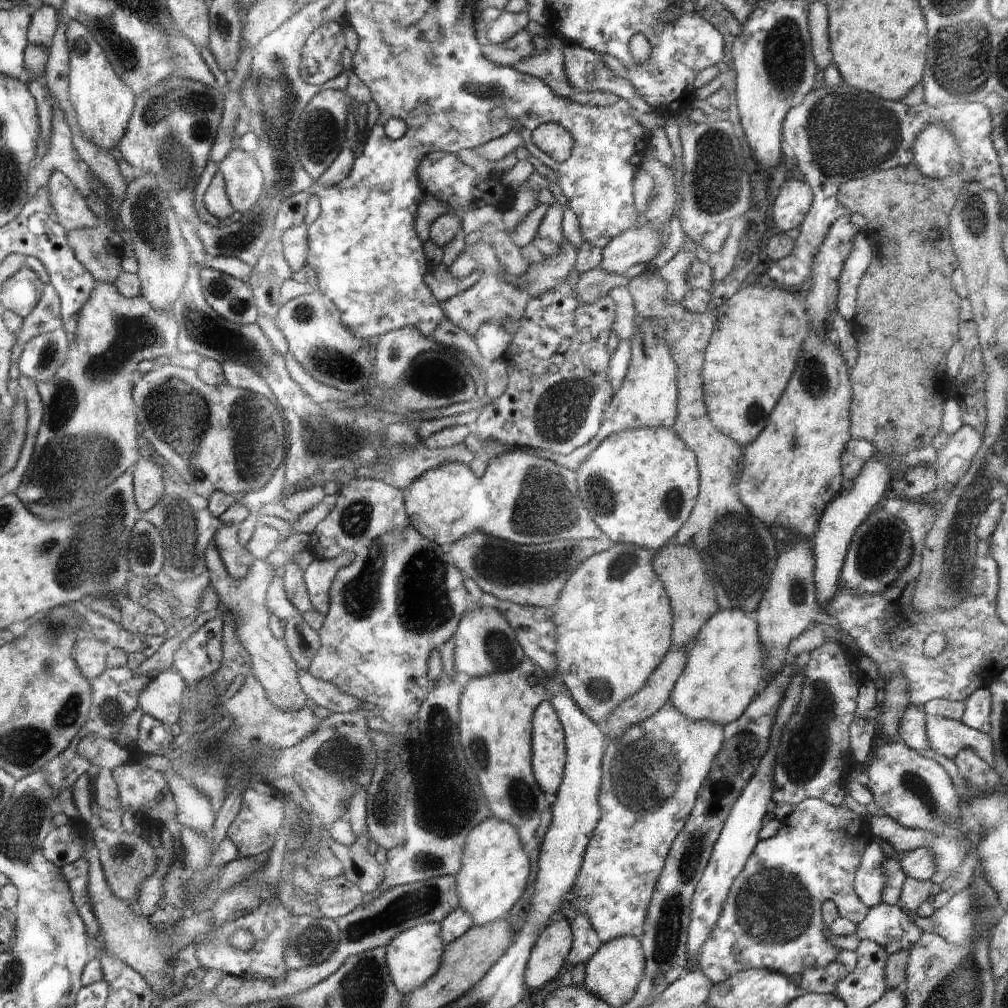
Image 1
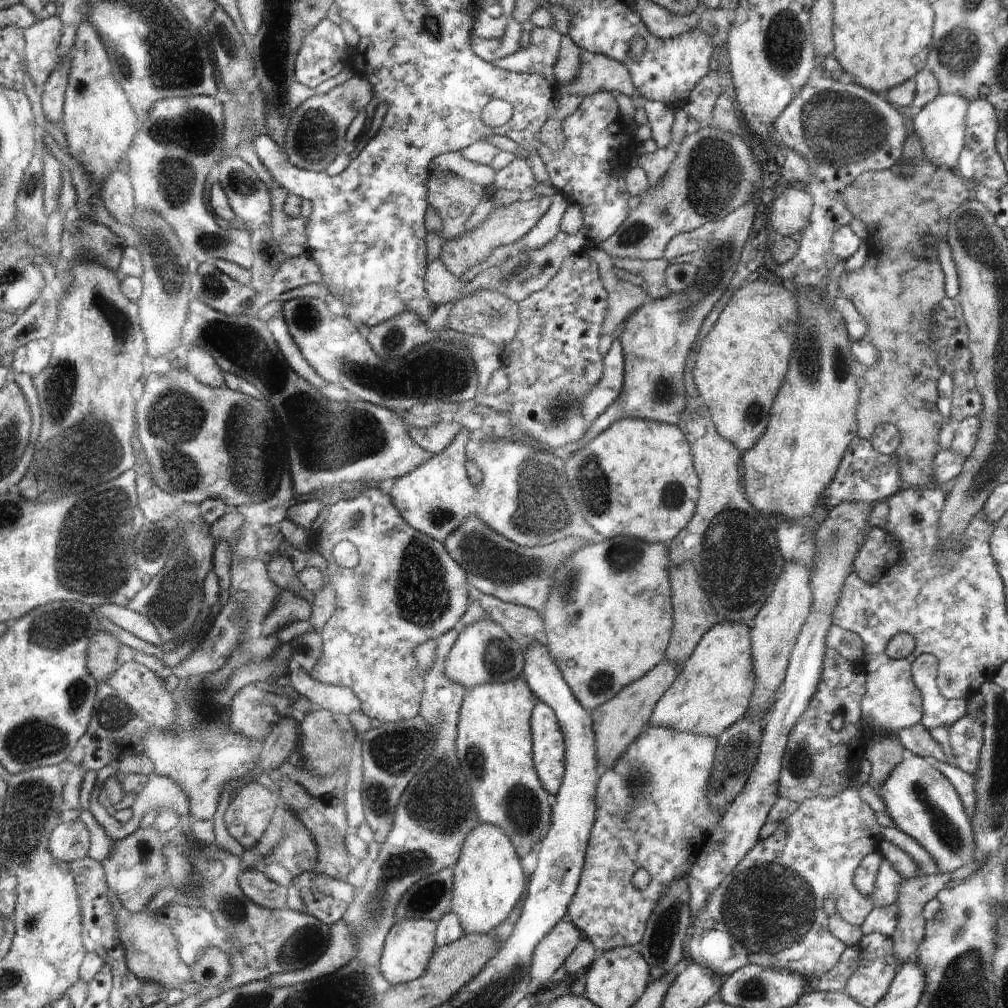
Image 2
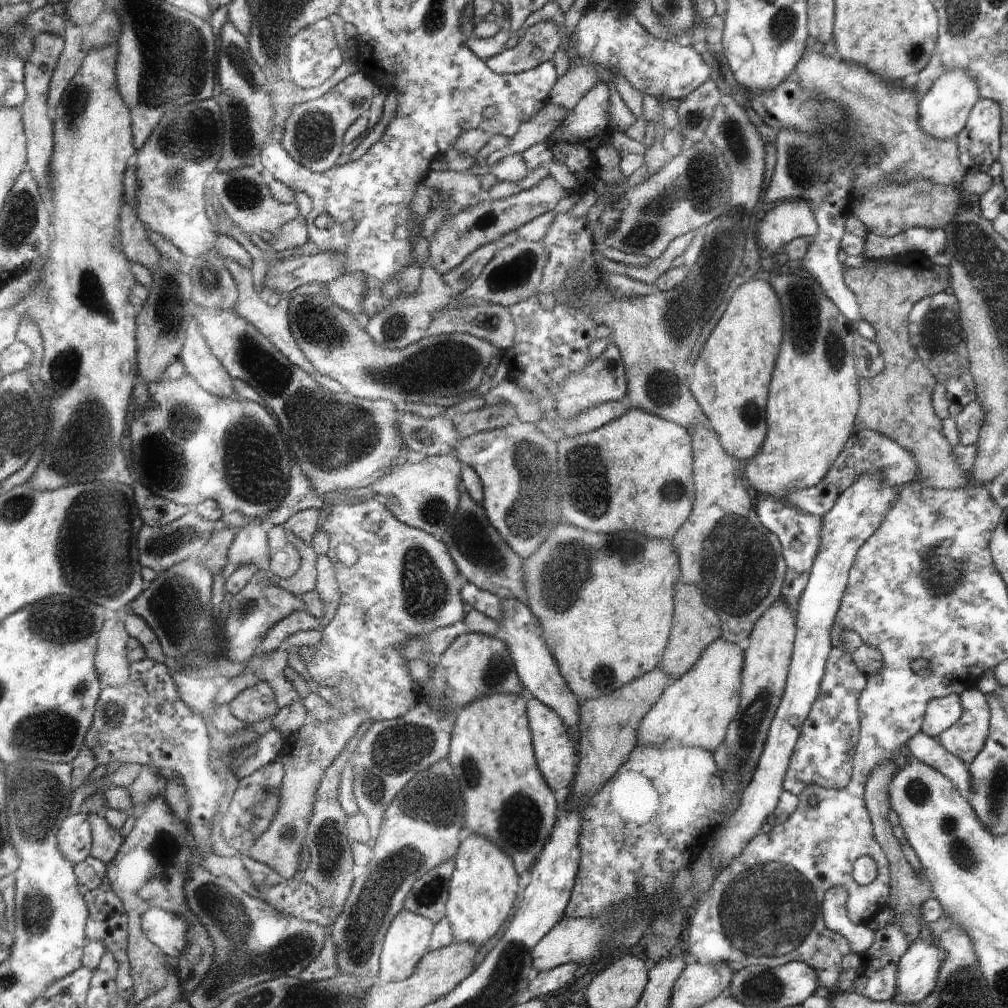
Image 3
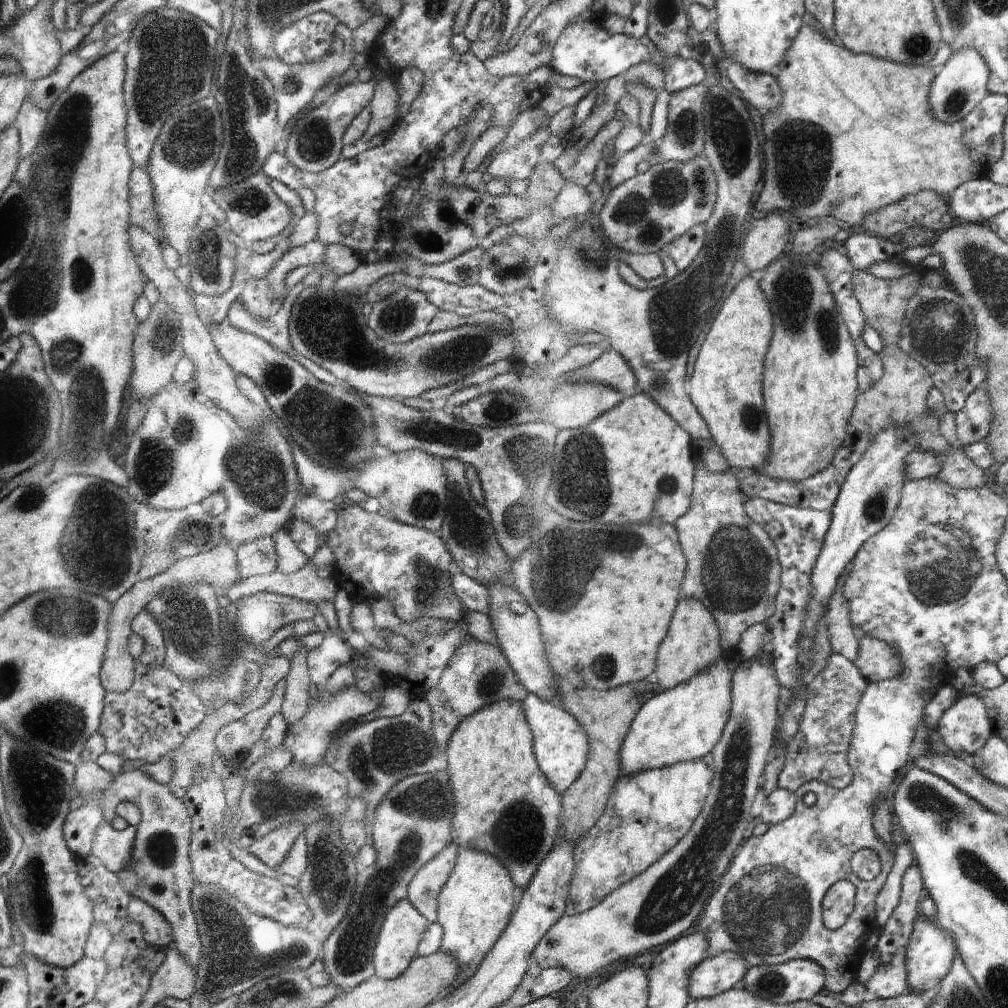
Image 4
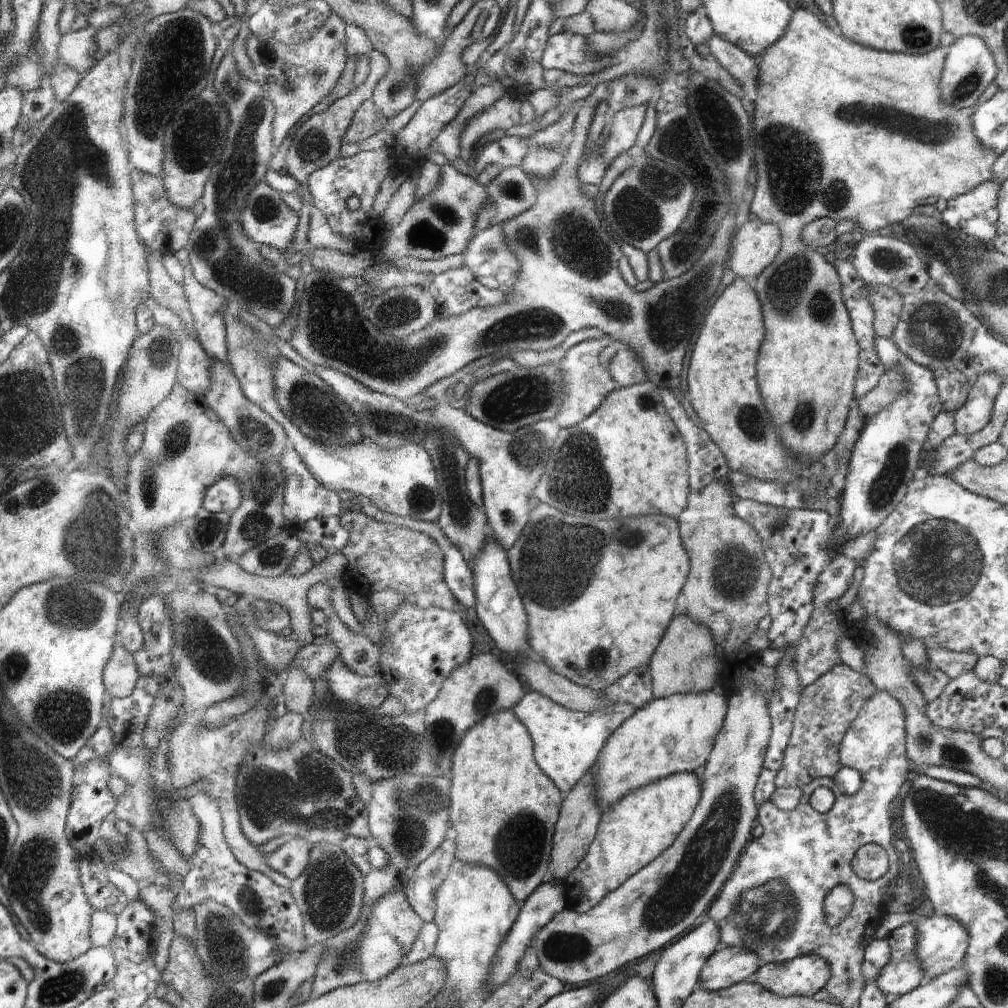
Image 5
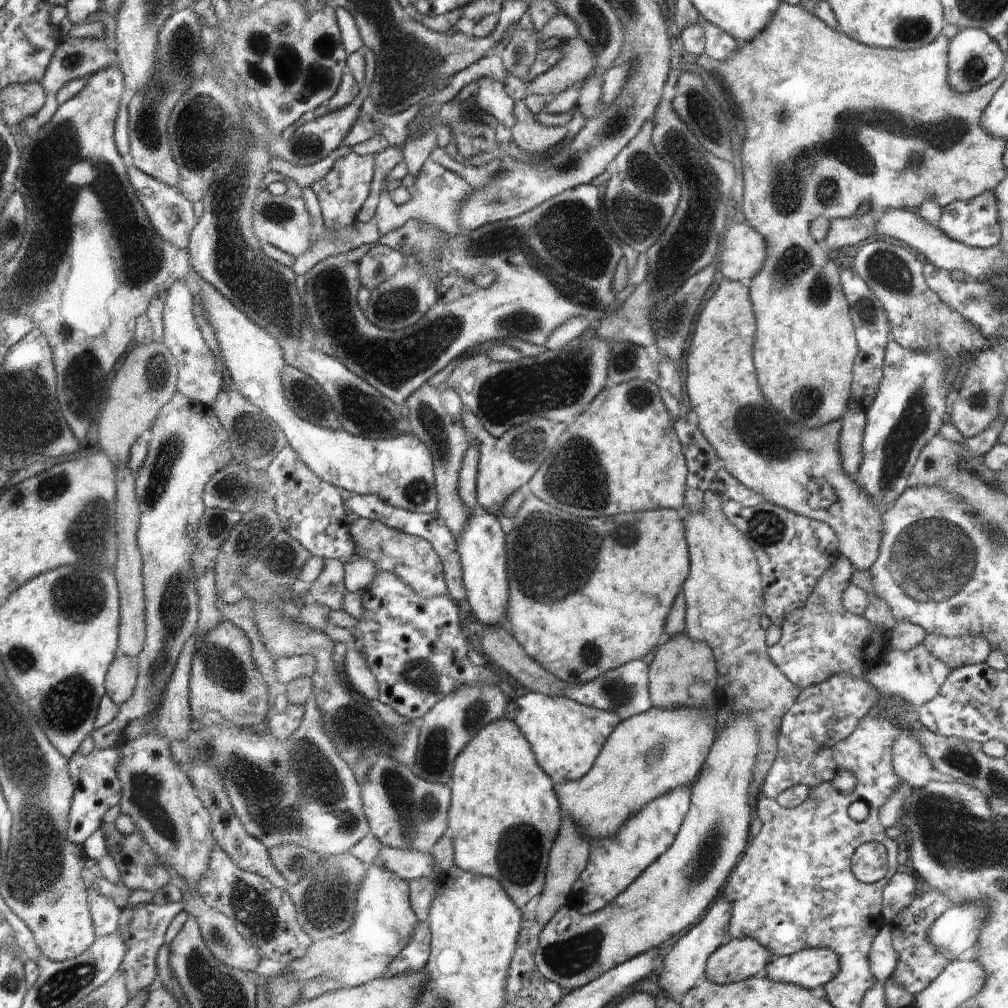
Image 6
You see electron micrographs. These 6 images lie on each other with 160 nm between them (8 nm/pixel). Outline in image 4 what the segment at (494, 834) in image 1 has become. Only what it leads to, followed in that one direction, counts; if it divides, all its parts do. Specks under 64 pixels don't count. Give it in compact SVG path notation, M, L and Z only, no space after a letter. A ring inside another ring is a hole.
M460 847L458 850L458 872L450 877L446 892L442 892L442 920L437 920L444 928L440 950L450 953L464 972L475 972L474 960L480 960L493 948L502 930L509 926L514 908L514 883L509 869L495 856L486 851Z

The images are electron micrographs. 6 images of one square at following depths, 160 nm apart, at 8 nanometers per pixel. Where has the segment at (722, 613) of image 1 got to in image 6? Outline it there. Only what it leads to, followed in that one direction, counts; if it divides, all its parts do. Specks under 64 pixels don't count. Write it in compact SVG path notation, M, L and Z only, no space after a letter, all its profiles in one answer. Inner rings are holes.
M653 706L646 712L622 720L613 734L609 736L608 742L602 747L601 754L597 757L589 774L580 780L555 787L561 796L562 808L565 808L568 820L572 820L581 828L587 840L594 837L614 836L615 831L630 816L635 815L651 800L661 797L665 792L672 791L676 787L690 786L695 781L696 774L700 774L702 764L705 764L707 759L706 756L709 756L708 750L711 750L710 746L716 736L715 716L716 710L707 711L696 707L656 708ZM654 750L670 752L670 754L662 754L662 760L656 760L652 764L656 772L648 772L648 776L644 774L646 782L642 782L642 786L640 786L640 756L654 752Z

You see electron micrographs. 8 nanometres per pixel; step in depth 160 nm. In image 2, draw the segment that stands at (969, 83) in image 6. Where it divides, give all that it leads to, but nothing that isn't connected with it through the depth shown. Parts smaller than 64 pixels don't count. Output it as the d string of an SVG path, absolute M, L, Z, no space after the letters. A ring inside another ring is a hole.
M940 93L930 104L912 118L912 132L920 142L926 159L934 166L955 171L959 154L965 143L965 118L969 102L958 95Z

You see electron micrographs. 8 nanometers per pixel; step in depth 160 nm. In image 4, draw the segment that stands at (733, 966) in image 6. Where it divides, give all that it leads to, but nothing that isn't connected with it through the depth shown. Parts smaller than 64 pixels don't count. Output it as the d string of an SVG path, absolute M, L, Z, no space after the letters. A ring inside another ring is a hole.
M723 952L710 958L706 956L694 967L689 976L689 995L692 999L710 998L729 991L738 980L742 980L748 970L747 962L735 952Z

